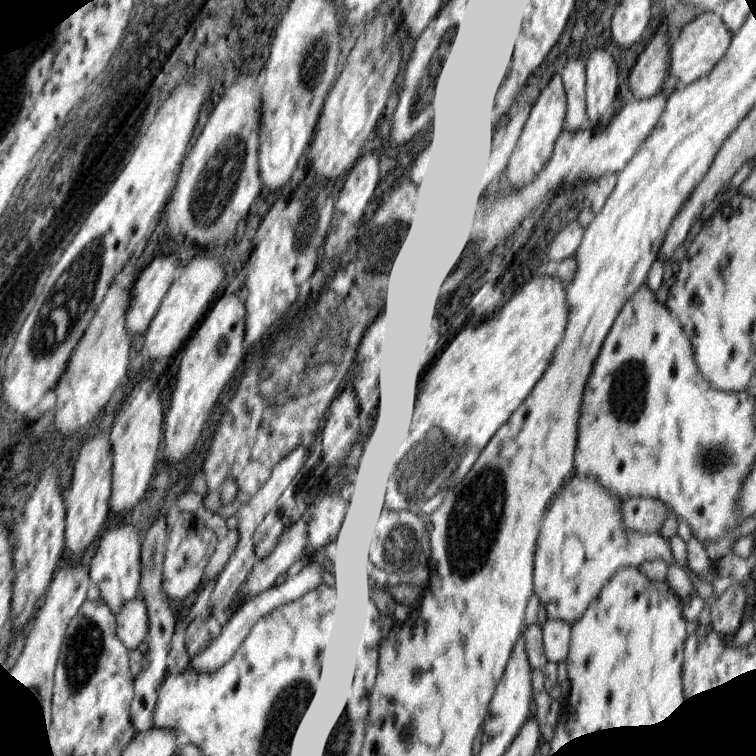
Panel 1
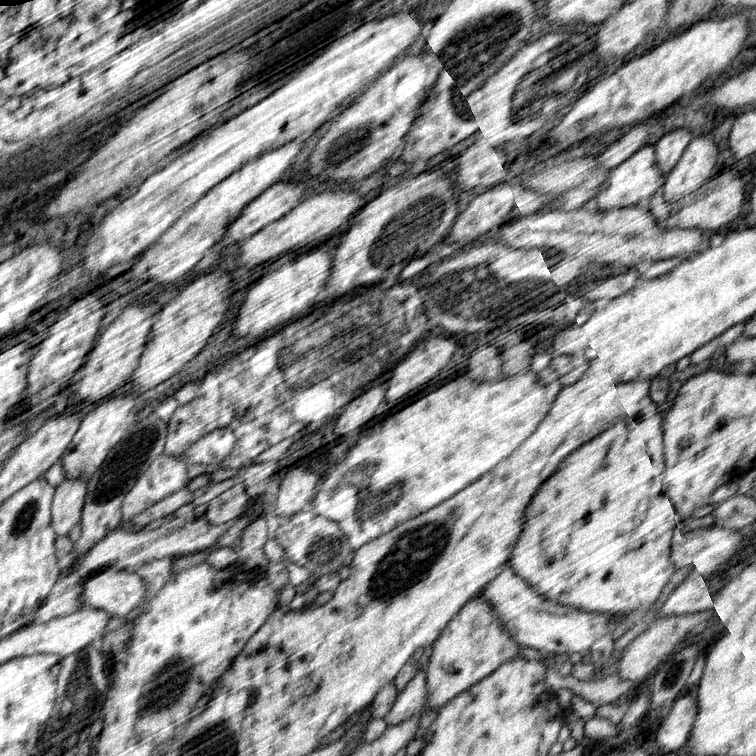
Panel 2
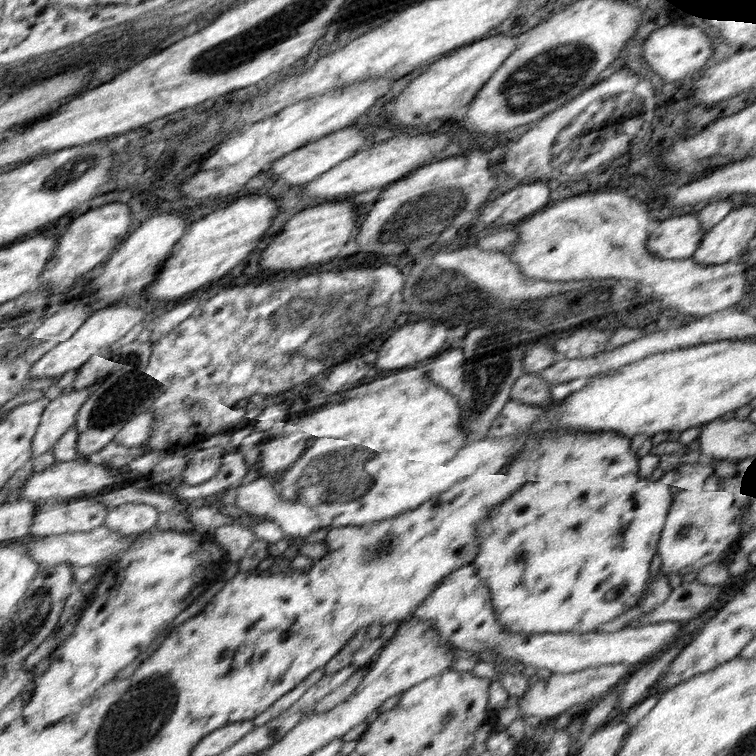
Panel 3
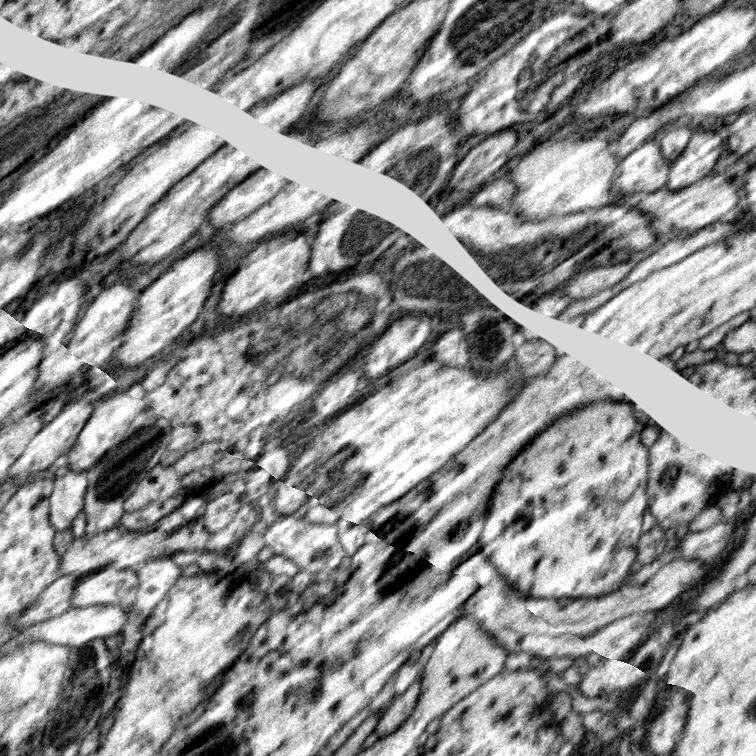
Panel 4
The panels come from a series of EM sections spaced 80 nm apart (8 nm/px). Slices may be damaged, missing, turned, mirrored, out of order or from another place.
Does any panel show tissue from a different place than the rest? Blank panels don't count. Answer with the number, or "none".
none

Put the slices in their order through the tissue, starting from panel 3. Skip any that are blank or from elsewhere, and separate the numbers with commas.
3, 4, 2, 1

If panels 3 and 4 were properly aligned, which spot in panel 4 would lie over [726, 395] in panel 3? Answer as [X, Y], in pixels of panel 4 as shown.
[735, 297]

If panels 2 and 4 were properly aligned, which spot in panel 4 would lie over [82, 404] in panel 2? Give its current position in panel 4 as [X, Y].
[81, 408]

